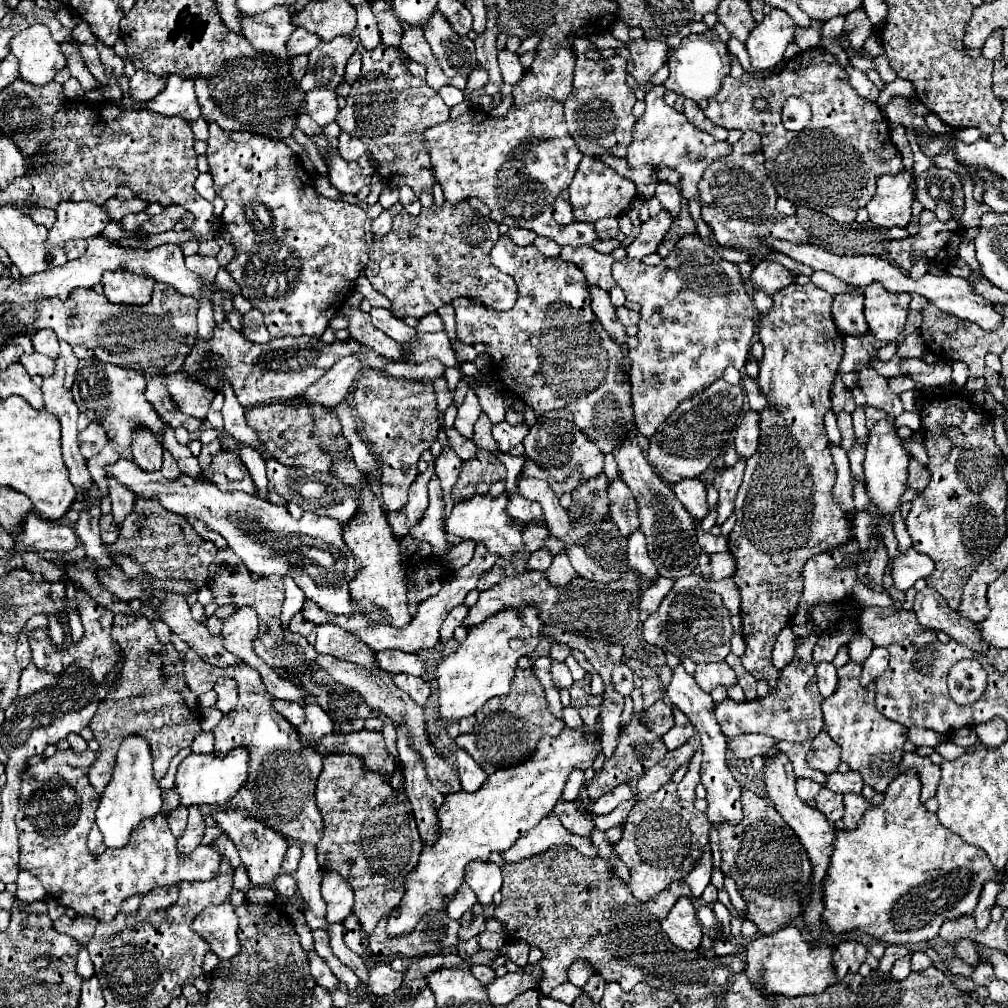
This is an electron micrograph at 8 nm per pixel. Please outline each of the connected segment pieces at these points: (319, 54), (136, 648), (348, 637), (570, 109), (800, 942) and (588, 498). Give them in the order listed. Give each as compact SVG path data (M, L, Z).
M340 36L330 42L320 42L310 54L308 72L300 80L300 88L304 92L318 86L328 86L334 90L344 78L344 64L358 50L358 46L358 36Z
M114 616L112 640L124 652L124 666L122 666L116 690L108 692L108 698L100 702L98 712L94 714L94 718L88 724L88 728L94 734L94 740L98 740L98 744L100 744L100 748L98 748L98 756L100 758L92 764L88 776L90 776L90 782L94 784L94 788L96 788L96 792L100 796L104 792L104 786L112 778L116 752L120 748L120 742L126 736L144 736L146 738L146 742L150 746L152 760L154 760L154 778L160 780L168 772L168 766L170 766L172 758L182 748L190 748L194 738L202 732L202 728L200 728L200 712L198 712L198 696L194 692L190 692L190 688L186 686L184 662L182 662L182 656L176 652L174 644L158 642L158 636L154 632L152 622L148 618L144 618L144 616Z
M334 624L318 626L318 638L314 648L318 654L332 654L346 662L360 662L376 668L376 660L372 660L372 650L364 642L356 640L356 636Z
M576 38L576 66L574 66L574 88L564 102L566 124L570 136L574 138L578 150L584 156L618 156L624 158L626 150L632 142L634 114L632 106L636 104L636 96L632 88L626 84L626 60L622 56L612 56L608 60L590 60L586 58L586 50L590 46L588 38Z
M786 926L770 936L758 936L746 946L746 976L754 984L756 990L766 990L774 994L782 994L788 998L820 994L832 982L836 982L836 972L832 966L834 946L828 944L808 944L800 930L794 926Z
M600 472L596 478L590 478L584 484L580 484L578 488L574 488L574 492L572 492L574 502L566 510L570 520L574 520L578 524L610 520L608 482L610 480L606 478L606 474Z

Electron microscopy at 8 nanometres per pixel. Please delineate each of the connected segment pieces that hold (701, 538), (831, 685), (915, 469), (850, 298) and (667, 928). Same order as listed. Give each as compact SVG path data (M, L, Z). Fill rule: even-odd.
M694 520L694 526L696 526L696 538L698 538L698 544L702 546L702 550L706 554L722 553L729 550L728 538L726 536L712 536L710 532L704 532L700 528L700 520Z
M822 662L816 666L816 684L824 698L828 698L836 690L838 676L836 676L836 668L830 662Z
M912 458L912 460L910 460L910 470L908 470L908 480L906 480L908 490L912 490L912 492L916 492L916 494L922 494L928 482L930 482L930 472L928 472L928 468Z
M844 292L834 296L832 318L840 332L852 336L864 336L868 332L868 322L864 318L864 294Z
M680 898L670 914L662 920L662 930L670 942L682 950L696 950L702 940L702 926L696 918L696 910L688 898Z

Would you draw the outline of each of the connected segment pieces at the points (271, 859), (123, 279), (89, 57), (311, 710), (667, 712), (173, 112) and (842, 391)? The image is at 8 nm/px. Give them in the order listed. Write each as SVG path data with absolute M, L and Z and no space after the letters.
M222 810L222 812L212 812L214 822L220 826L220 830L234 842L234 846L240 852L240 860L242 866L248 870L250 882L254 886L266 886L272 880L276 880L276 876L280 874L280 866L282 866L282 858L288 850L288 840L272 830L270 826L266 826L260 820L254 820L252 816L248 816L244 810Z
M118 268L114 272L104 272L100 284L104 286L106 298L114 304L148 304L154 280Z
M80 44L80 54L82 54L82 60L84 60L84 64L88 66L90 74L92 74L98 82L106 82L108 76L104 74L104 66L102 66L102 62L100 62L98 50L96 50L94 46L90 46L90 44Z
M306 704L304 714L306 714L306 720L298 728L302 736L310 740L320 740L320 736L326 736L334 730L334 722L328 718L328 714L318 704Z
M658 700L644 712L644 724L656 736L664 736L674 726L672 708L664 700Z
M168 76L166 88L154 100L142 102L142 110L150 110L160 116L182 116L184 120L200 118L194 84L182 76Z
M836 376L834 380L834 386L832 386L832 410L834 412L848 412L852 414L854 412L854 400L852 400L852 392L848 392L842 384L842 376Z

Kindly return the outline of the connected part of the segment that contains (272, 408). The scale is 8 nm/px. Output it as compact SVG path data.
M258 404L256 408L246 410L246 424L258 434L258 440L264 444L264 454L274 456L284 466L306 466L316 472L328 472L332 454L350 448L350 442L342 434L336 412L320 404Z

